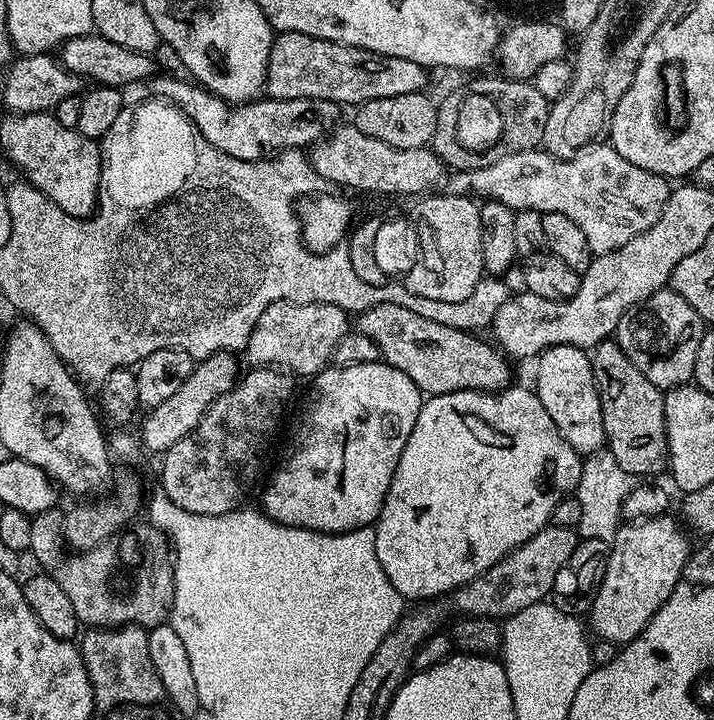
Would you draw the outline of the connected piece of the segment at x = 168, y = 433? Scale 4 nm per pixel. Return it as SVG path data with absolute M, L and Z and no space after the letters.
M222 351L199 361L186 378L186 382L182 382L182 386L178 386L178 390L174 390L174 394L170 394L170 398L162 402L162 406L143 413L144 421L140 424L140 432L138 431L141 445L147 451L149 448L152 452L163 454L170 446L174 446L174 442L186 438L186 434L190 434L190 430L198 426L208 407L236 385L238 371L236 372L235 358L237 357L231 351Z

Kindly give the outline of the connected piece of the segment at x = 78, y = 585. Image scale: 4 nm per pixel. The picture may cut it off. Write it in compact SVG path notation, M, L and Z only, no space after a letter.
M59 507L46 510L42 514L32 517L30 526L30 552L36 555L41 569L47 570L62 586L62 590L74 605L74 614L78 614L81 625L88 628L120 628L123 624L137 624L140 628L151 630L158 624L169 619L174 598L174 580L172 578L172 556L170 555L170 541L160 529L151 522L144 522L141 528L133 532L121 531L103 540L85 552L66 553L64 542L64 516Z

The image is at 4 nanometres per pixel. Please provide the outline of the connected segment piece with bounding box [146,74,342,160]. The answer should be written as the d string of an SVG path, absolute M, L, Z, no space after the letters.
M157 74L147 81L146 88L149 88L151 95L158 100L164 100L170 106L182 110L190 122L210 142L210 146L217 148L222 154L233 156L239 160L262 160L269 154L284 154L289 150L308 150L320 143L325 136L329 135L337 127L341 105L329 100L274 100L261 98L253 100L251 104L227 104L222 98L213 95L191 79L183 78L176 74Z

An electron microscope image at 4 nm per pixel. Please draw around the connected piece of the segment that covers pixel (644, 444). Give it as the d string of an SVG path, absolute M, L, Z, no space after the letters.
M609 338L601 344L596 345L591 349L592 357L592 373L594 374L594 382L598 386L598 398L602 406L602 426L604 427L604 443L607 451L611 452L614 458L618 460L618 465L622 466L623 470L629 472L635 478L641 476L656 476L661 471L662 473L668 467L668 439L666 438L666 422L664 418L664 392L654 386L654 382L650 382L650 378L646 378L646 374L642 374L642 370L638 370L638 366L634 366L634 362L630 362L630 358L626 358L626 354L616 345L615 339Z

